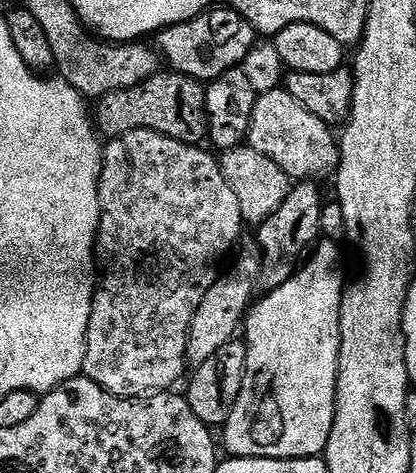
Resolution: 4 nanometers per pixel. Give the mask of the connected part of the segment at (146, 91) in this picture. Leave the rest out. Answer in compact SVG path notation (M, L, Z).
M158 71L154 77L139 83L135 87L127 87L123 91L111 91L100 98L95 105L95 128L102 138L121 137L127 131L155 131L159 135L167 135L179 143L201 145L209 136L207 123L207 103L205 102L205 85L182 73Z

